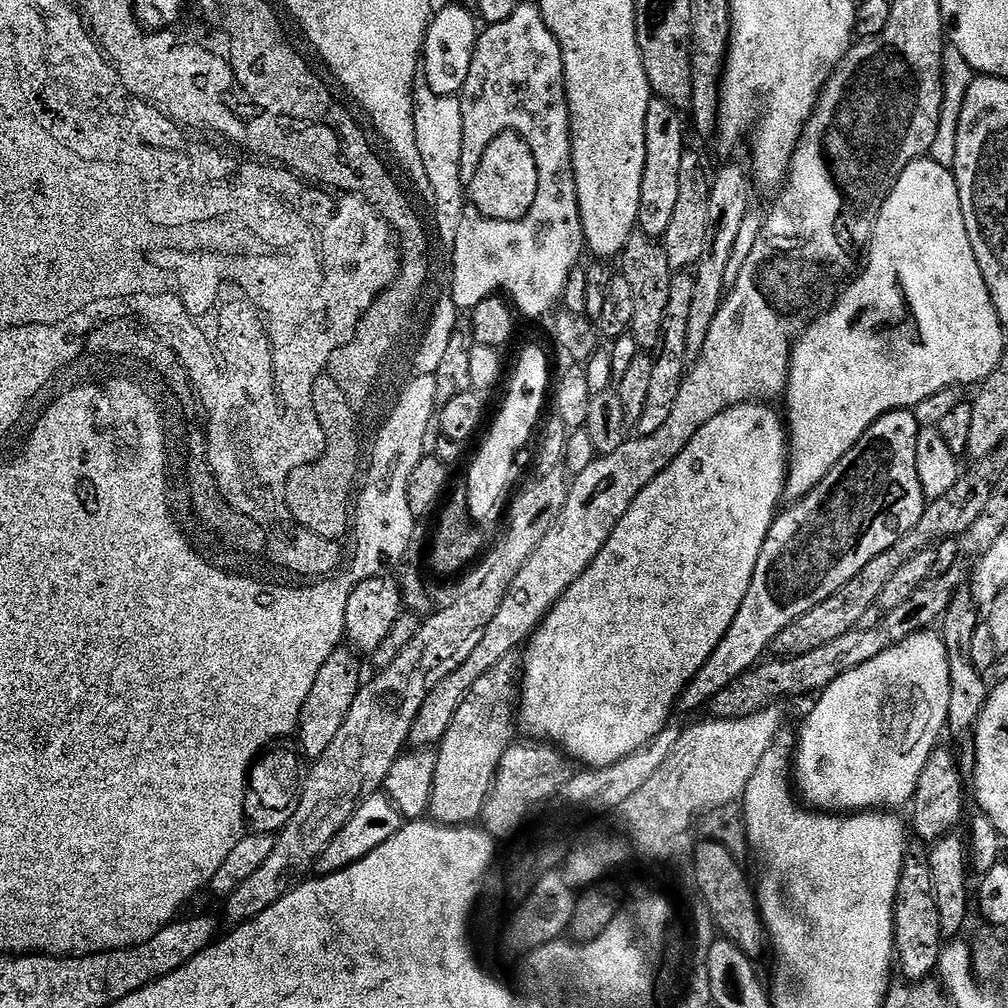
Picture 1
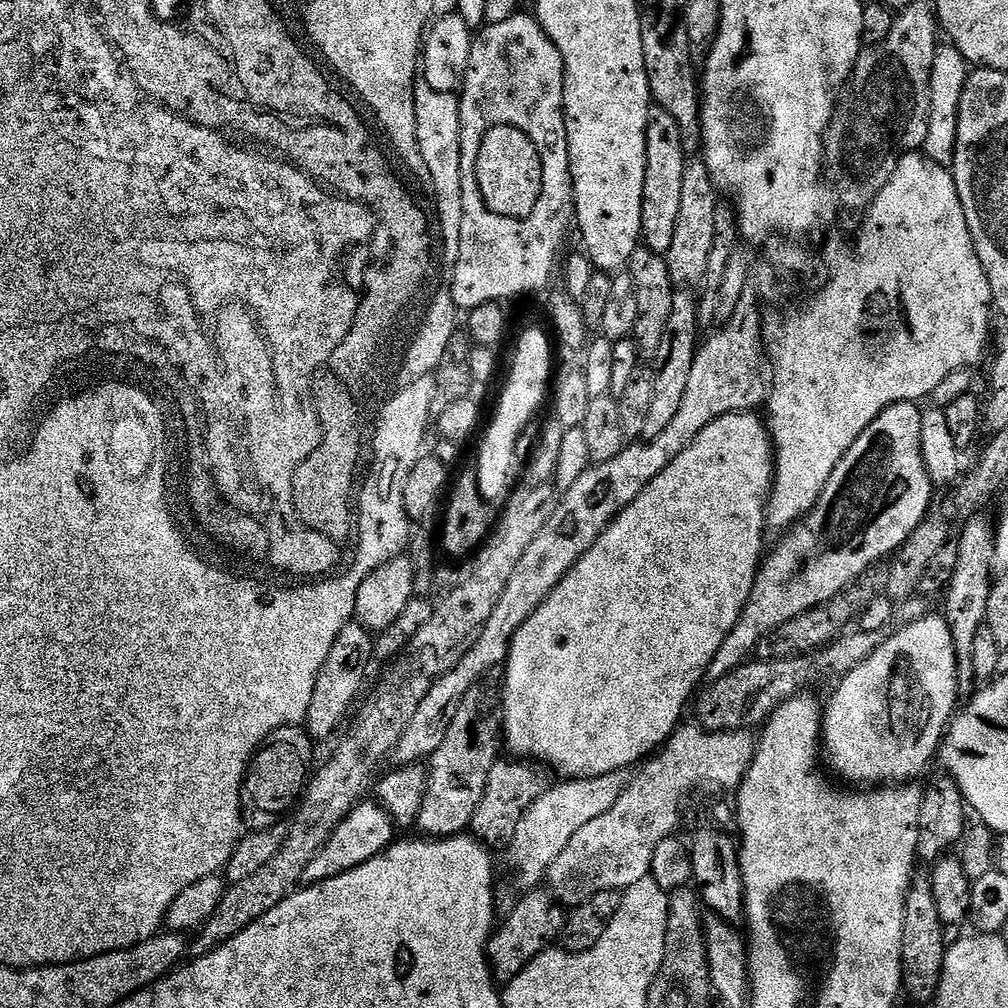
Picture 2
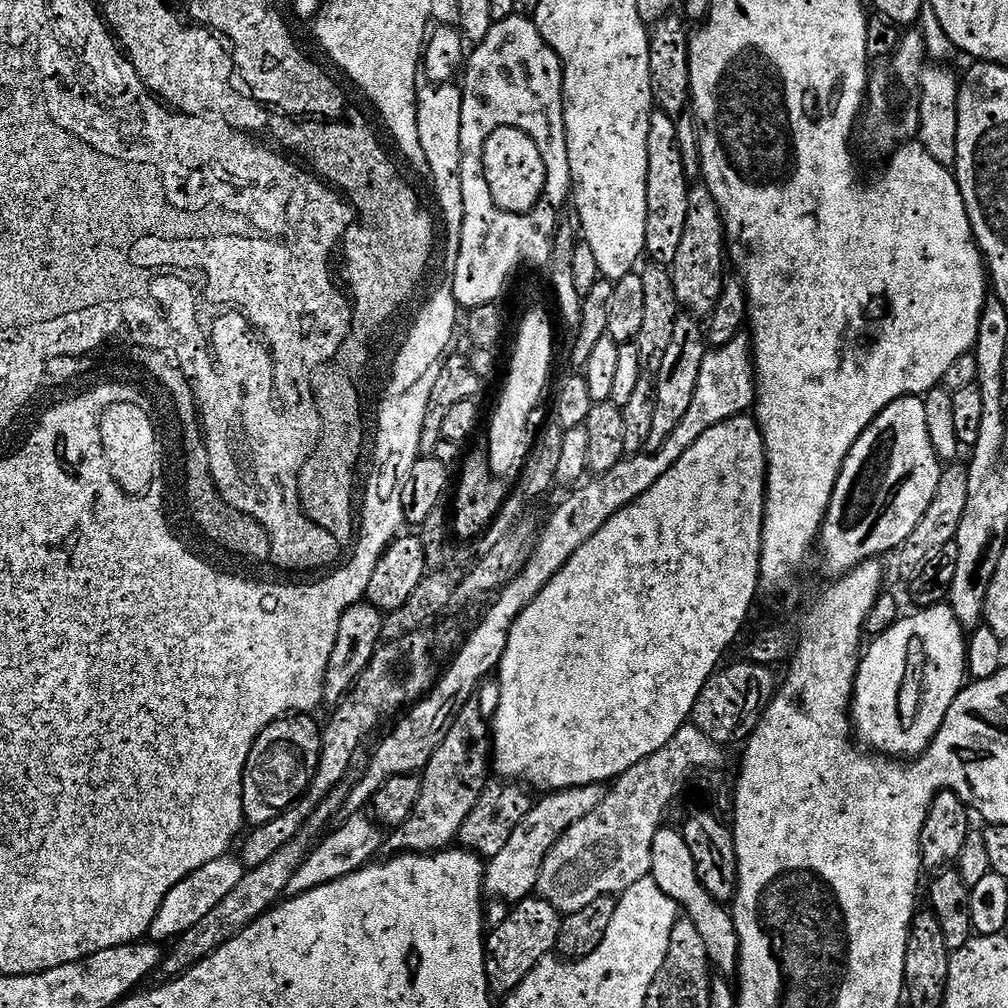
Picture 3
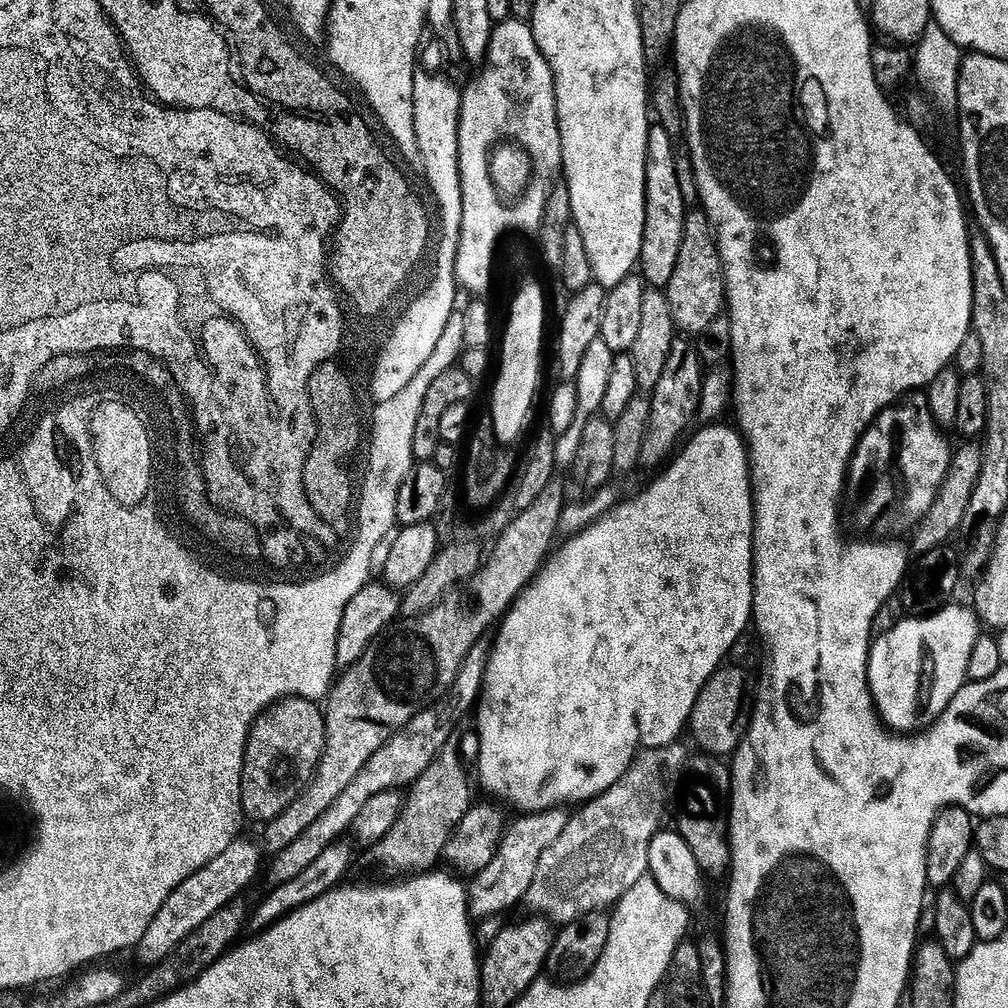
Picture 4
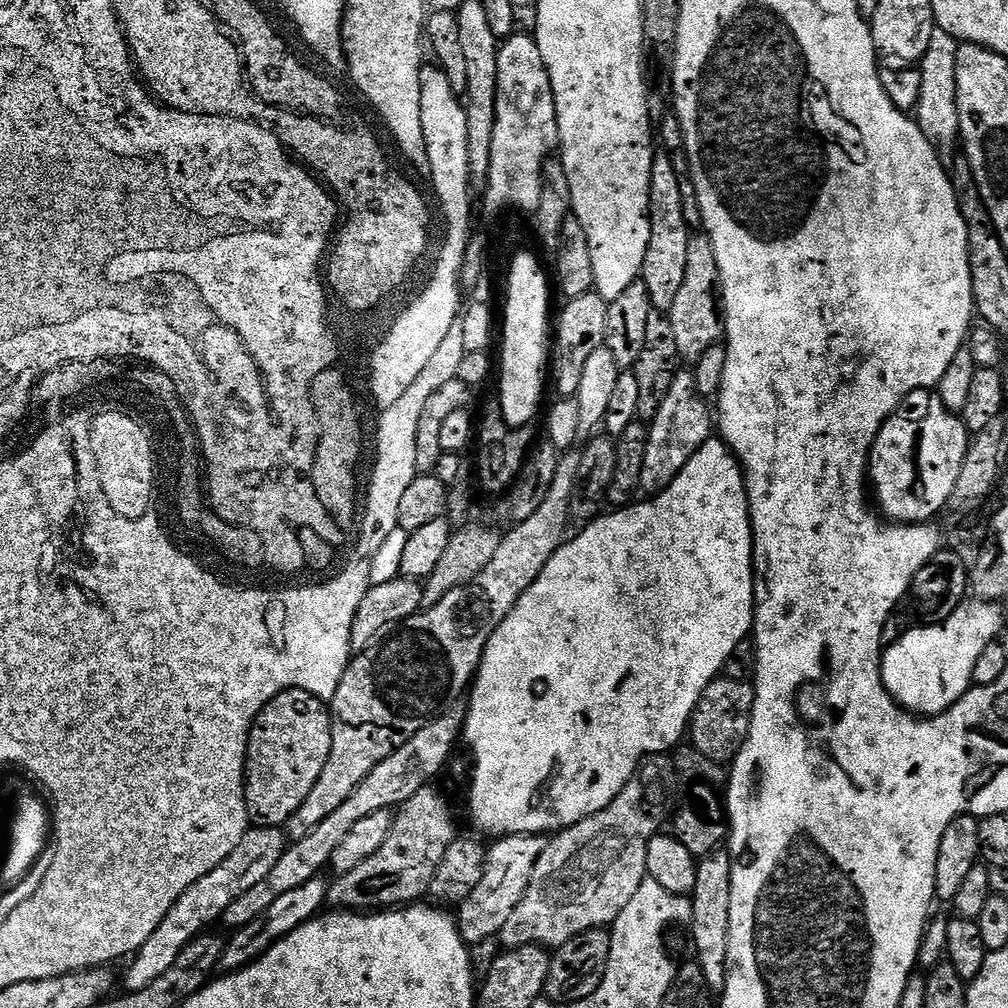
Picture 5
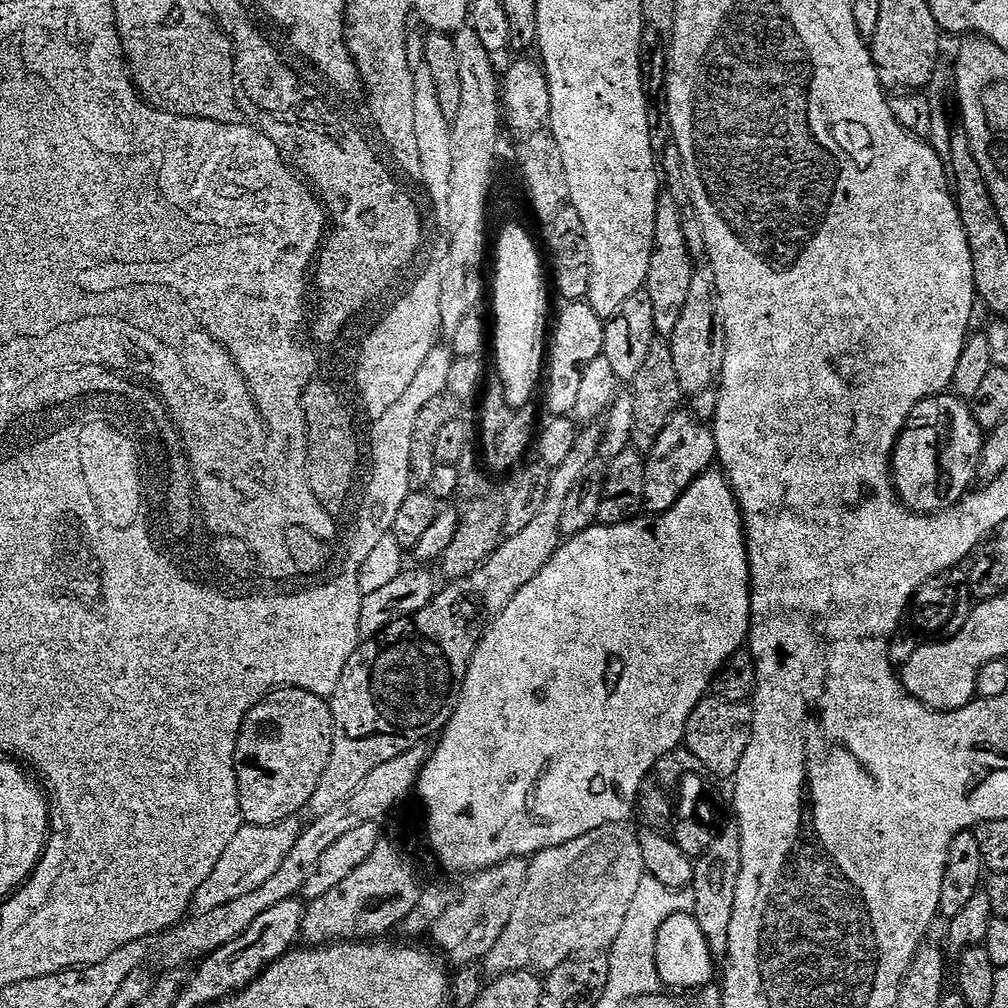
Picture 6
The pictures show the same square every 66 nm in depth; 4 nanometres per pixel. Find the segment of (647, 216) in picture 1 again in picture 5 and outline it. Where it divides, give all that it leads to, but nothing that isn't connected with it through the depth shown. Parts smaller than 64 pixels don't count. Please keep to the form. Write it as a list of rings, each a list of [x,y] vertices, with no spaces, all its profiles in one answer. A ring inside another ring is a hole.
[[[656,154],[650,170],[650,242],[646,246],[646,258],[642,262],[640,276],[650,290],[668,288],[675,294],[686,274],[686,254],[688,253],[688,220],[684,217],[684,192],[680,189],[681,173],[674,170],[666,154]]]

